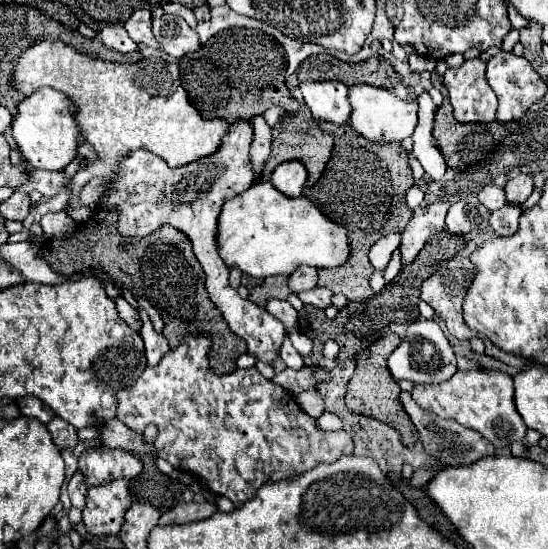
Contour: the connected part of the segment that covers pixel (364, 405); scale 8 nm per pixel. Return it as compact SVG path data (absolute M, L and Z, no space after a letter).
M386 334L382 336L374 346L366 348L358 360L356 360L356 372L352 376L352 380L348 382L348 392L346 392L346 406L356 412L356 414L364 414L364 416L372 416L378 418L382 422L392 424L400 434L406 446L412 446L418 442L418 432L410 420L410 416L404 412L404 406L400 402L400 386L396 384L396 380L392 378L390 370L388 370L388 356L398 348L400 336L398 334Z

